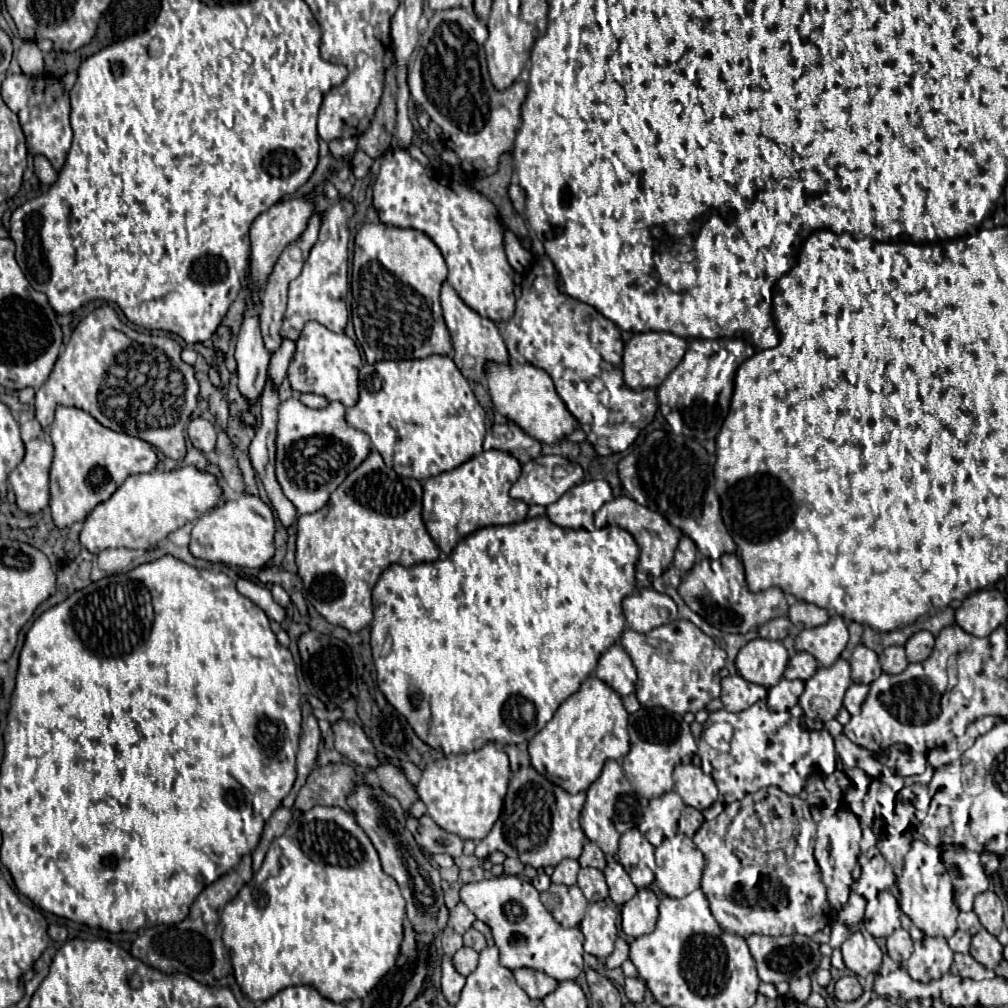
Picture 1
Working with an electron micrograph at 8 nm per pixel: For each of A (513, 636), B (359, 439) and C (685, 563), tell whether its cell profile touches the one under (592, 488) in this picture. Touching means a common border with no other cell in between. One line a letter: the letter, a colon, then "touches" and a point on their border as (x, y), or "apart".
A: touches (566, 527)
B: apart
C: apart

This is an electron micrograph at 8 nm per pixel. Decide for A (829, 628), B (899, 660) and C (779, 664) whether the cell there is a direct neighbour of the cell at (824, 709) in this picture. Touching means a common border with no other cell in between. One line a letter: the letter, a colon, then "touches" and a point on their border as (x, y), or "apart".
A: touches (831, 664)
B: apart
C: apart

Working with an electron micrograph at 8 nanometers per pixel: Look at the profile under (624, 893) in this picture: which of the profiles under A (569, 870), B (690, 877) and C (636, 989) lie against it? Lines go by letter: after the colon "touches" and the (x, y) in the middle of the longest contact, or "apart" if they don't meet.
A: apart
B: apart
C: apart

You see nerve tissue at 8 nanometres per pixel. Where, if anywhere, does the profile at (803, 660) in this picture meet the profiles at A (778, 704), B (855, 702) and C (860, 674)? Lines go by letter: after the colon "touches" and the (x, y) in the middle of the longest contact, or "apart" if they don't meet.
A: touches (794, 679)
B: apart
C: apart

